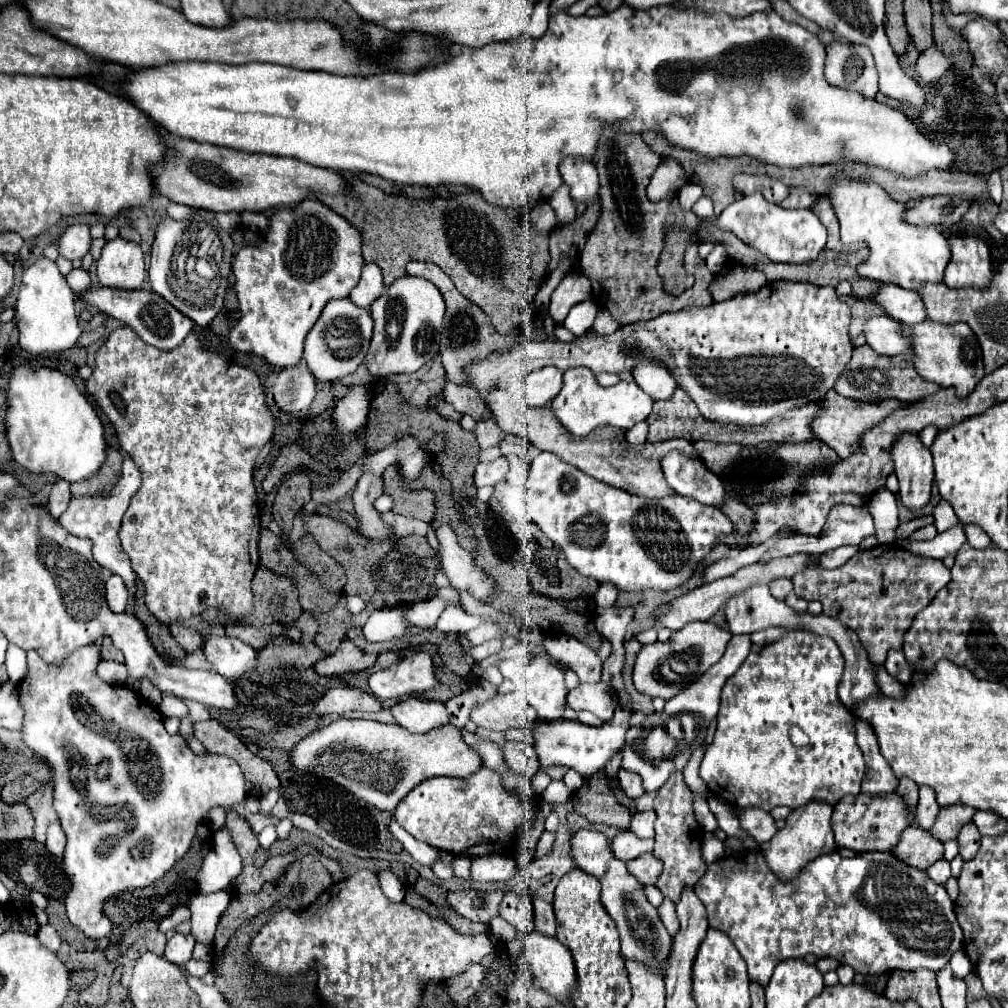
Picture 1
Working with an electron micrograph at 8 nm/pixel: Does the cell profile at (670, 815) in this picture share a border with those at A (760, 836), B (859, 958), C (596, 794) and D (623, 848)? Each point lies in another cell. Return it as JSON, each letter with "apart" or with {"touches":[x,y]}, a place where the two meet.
{"A":"apart","B":{"touches":[702,875]},"C":"apart","D":{"touches":[654,845]}}

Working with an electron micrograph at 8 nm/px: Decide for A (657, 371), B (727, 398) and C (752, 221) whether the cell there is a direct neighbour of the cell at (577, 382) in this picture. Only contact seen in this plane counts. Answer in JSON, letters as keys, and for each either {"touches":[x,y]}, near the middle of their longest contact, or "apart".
{"A":{"touches":[644,391]},"B":{"touches":[582,366]},"C":"apart"}

